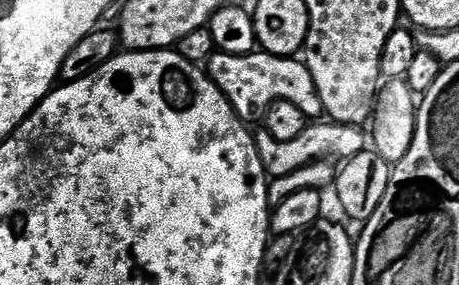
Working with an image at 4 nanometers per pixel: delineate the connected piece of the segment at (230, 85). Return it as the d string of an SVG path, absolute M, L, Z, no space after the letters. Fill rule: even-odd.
M217 51L208 58L206 72L209 79L218 87L218 91L222 91L226 99L230 99L236 114L246 123L263 122L269 107L279 101L294 103L294 107L298 107L298 111L302 111L309 119L320 119L325 116L314 76L305 62L295 56L279 57L263 51L248 54L226 54Z

